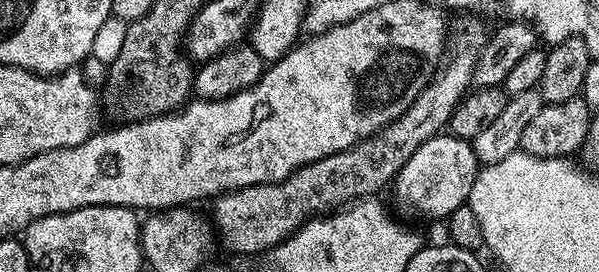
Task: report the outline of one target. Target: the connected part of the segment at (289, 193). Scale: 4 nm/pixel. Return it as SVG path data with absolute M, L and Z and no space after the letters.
M462 21L455 29L453 26L448 37L450 48L448 60L437 73L431 76L424 91L414 100L412 107L408 107L408 111L404 111L404 115L400 115L398 119L390 125L386 125L380 132L374 133L371 137L365 137L363 141L358 141L352 147L348 147L336 155L328 155L319 161L300 166L296 172L284 178L283 181L277 181L275 185L253 185L243 189L233 189L231 193L224 193L221 197L213 198L212 226L217 244L219 246L222 244L230 253L259 253L262 255L277 247L281 241L287 241L311 217L337 211L359 201L361 197L373 197L381 194L381 189L385 185L387 188L397 177L400 167L404 167L404 163L408 163L408 159L412 159L416 147L420 147L420 143L428 143L428 139L438 136L449 126L452 111L471 88L473 71L477 65L478 56L481 55L482 48L486 45L487 38L488 29L486 31L478 21Z

